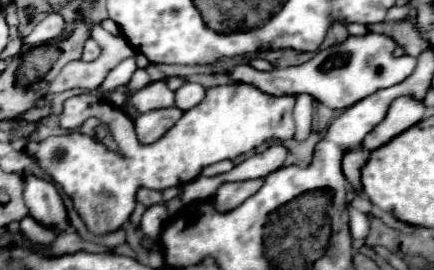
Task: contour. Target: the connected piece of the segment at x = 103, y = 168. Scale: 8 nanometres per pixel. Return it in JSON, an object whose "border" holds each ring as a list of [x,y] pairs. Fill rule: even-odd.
{"border":[[[235,84],[235,86],[217,86],[209,88],[205,100],[187,110],[181,120],[155,144],[141,146],[133,120],[125,110],[111,106],[111,102],[97,98],[95,94],[79,94],[63,102],[61,120],[85,120],[85,114],[71,112],[69,106],[87,106],[87,118],[95,116],[111,130],[119,150],[107,150],[93,136],[69,132],[65,136],[49,136],[39,142],[33,158],[39,168],[45,170],[69,198],[73,200],[73,208],[79,212],[83,222],[87,222],[87,230],[95,236],[103,236],[119,230],[135,210],[135,194],[139,188],[165,190],[171,186],[183,186],[195,176],[201,174],[205,166],[211,166],[221,160],[235,160],[241,154],[247,154],[269,140],[285,142],[295,134],[293,122],[293,96],[269,96],[259,92],[251,84]],[[63,150],[63,160],[55,158],[55,152]]]}

